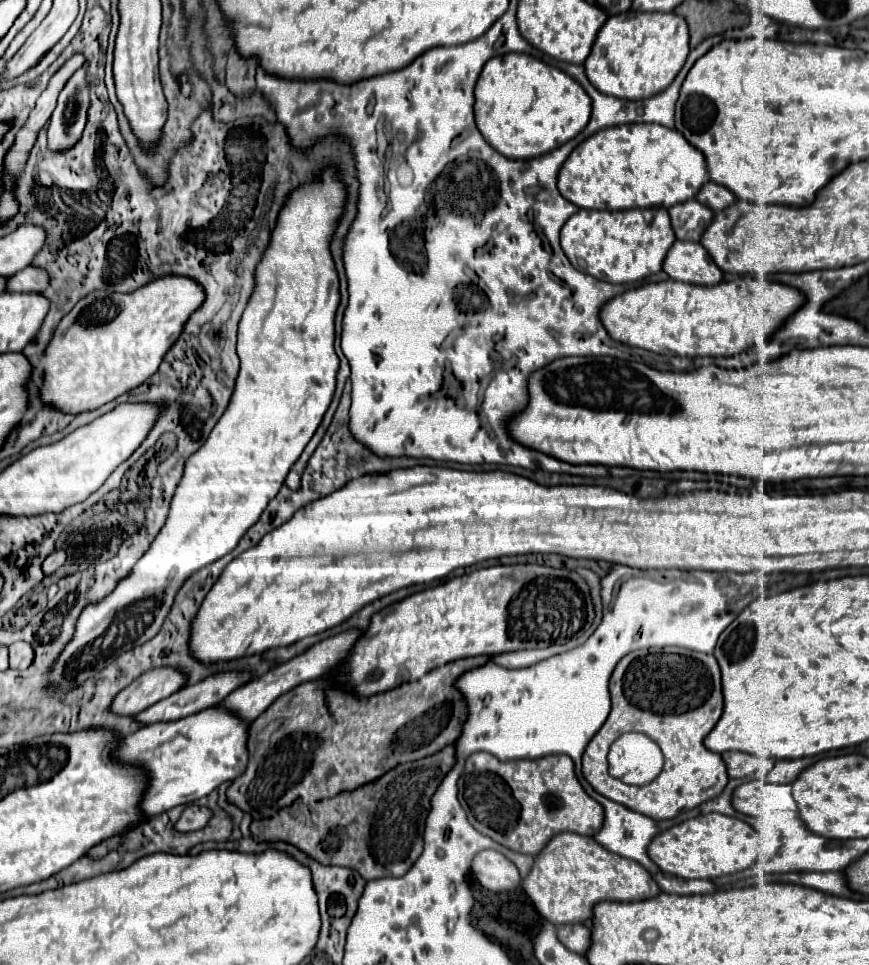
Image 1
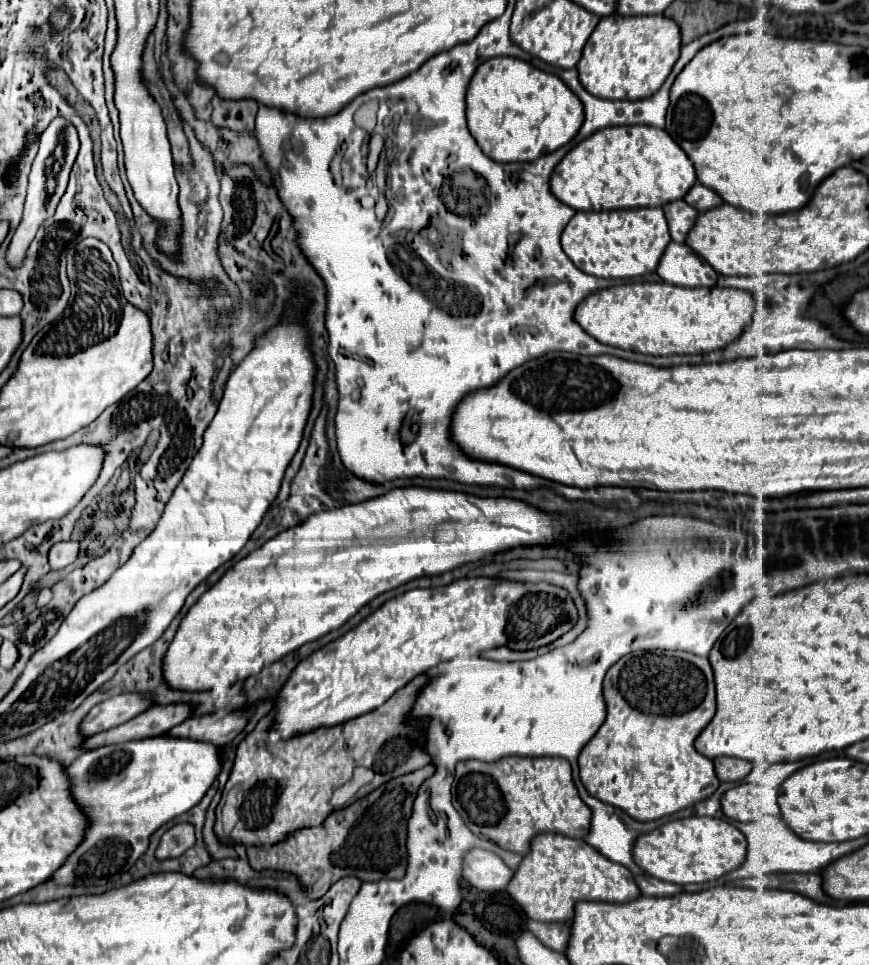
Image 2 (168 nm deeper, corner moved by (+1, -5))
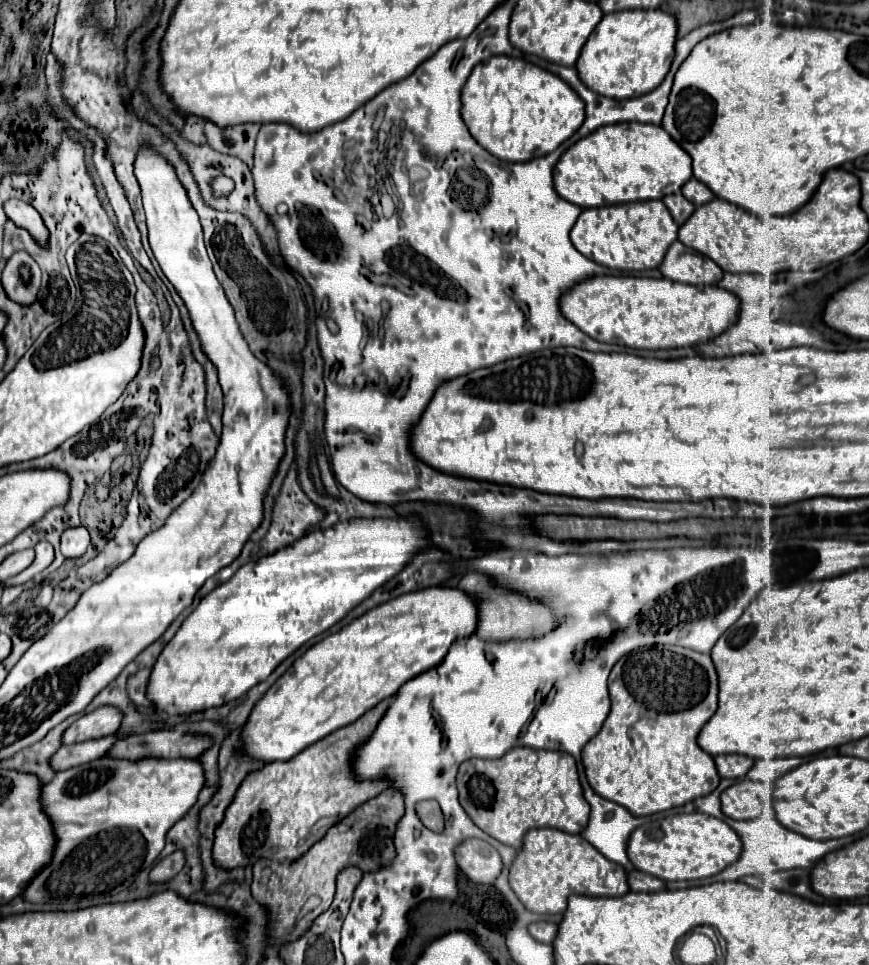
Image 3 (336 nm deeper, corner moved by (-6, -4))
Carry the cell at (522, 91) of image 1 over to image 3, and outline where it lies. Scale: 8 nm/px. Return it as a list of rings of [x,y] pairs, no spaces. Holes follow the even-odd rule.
[[[493,56],[473,68],[463,94],[461,116],[473,138],[495,158],[525,162],[553,152],[585,120],[585,104],[559,76],[511,56]]]

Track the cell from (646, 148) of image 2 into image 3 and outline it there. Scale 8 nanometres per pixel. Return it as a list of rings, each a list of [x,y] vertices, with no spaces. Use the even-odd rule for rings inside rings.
[[[641,122],[601,126],[575,142],[561,156],[553,172],[557,194],[581,208],[661,200],[681,192],[691,178],[691,156],[663,130],[663,126]]]

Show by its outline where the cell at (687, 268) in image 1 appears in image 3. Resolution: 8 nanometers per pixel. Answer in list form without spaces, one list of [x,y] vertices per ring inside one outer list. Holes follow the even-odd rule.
[[[679,240],[671,244],[659,270],[669,280],[693,286],[717,284],[723,278],[723,270],[711,258],[705,258],[693,248],[687,248]]]

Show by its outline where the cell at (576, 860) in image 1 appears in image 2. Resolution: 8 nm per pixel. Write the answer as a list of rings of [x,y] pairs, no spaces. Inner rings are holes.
[[[544,833],[536,835],[530,847],[532,849],[528,851],[528,855],[524,855],[508,885],[508,895],[524,909],[528,919],[566,923],[572,921],[574,905],[578,901],[626,903],[640,897],[640,889],[634,885],[632,873],[626,867],[600,855],[582,839]]]

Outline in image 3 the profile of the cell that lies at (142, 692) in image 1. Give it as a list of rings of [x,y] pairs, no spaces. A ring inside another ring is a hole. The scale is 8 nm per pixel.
[[[101,706],[85,716],[81,716],[77,722],[65,730],[63,744],[75,744],[85,742],[89,738],[103,738],[109,734],[115,734],[121,728],[123,714],[115,706]]]

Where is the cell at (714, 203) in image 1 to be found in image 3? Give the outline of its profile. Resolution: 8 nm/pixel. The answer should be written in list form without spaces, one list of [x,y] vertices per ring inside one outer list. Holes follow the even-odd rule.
[[[691,178],[691,180],[683,186],[683,196],[689,198],[695,206],[703,206],[703,204],[707,204],[707,202],[711,202],[711,200],[715,198],[715,194],[713,194],[705,184],[701,184],[701,182],[695,180],[695,178]]]

